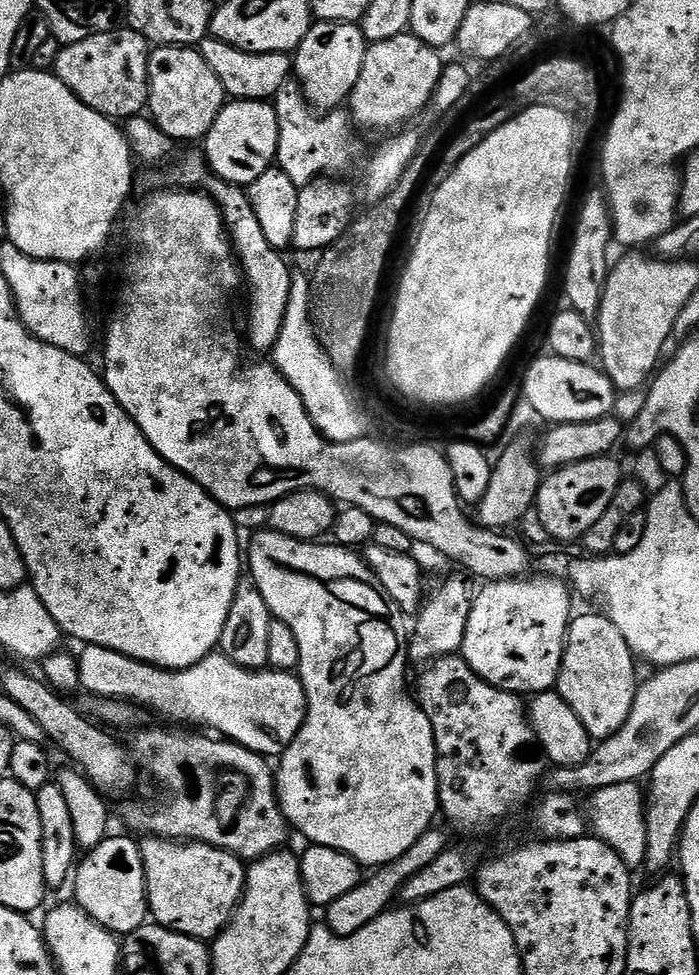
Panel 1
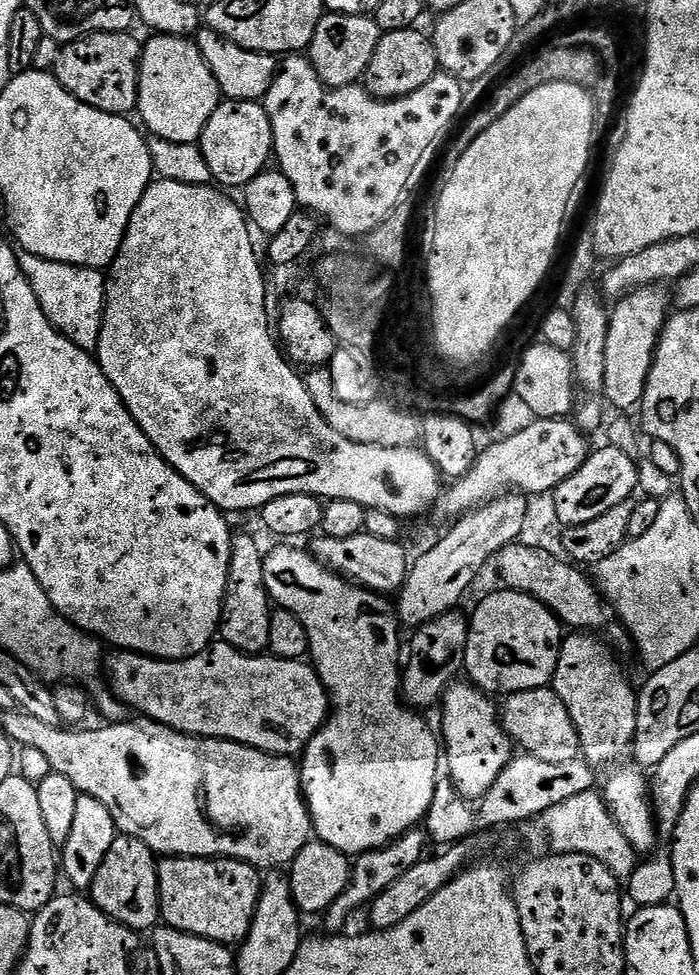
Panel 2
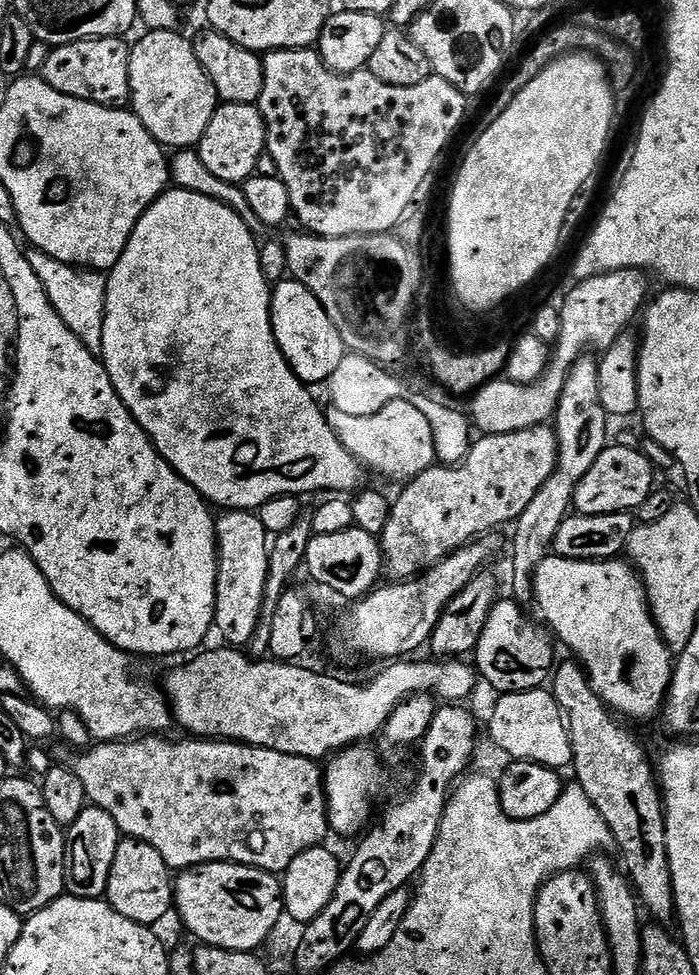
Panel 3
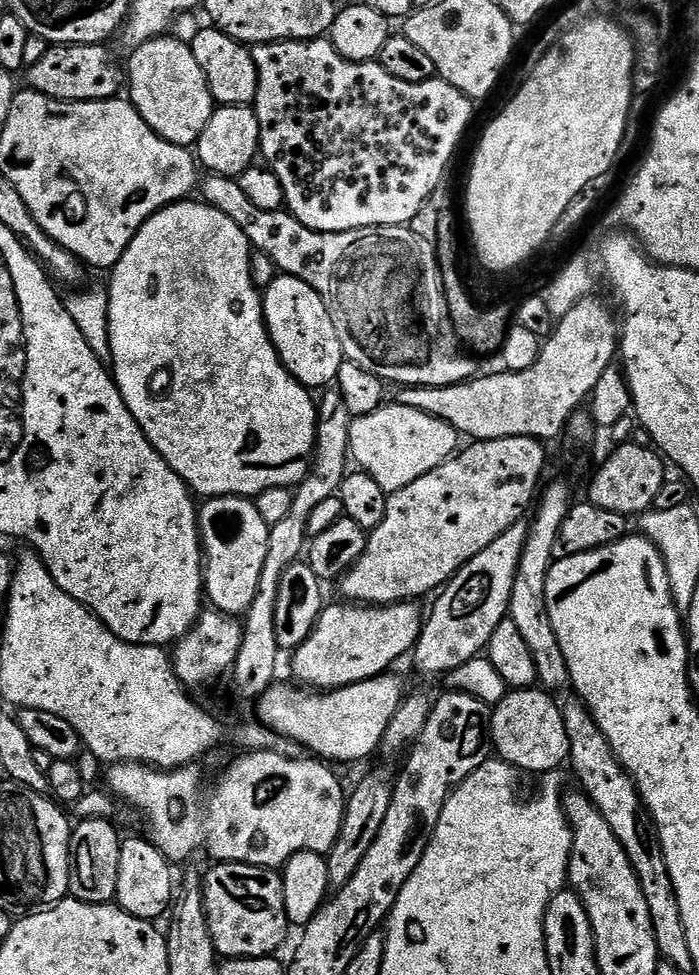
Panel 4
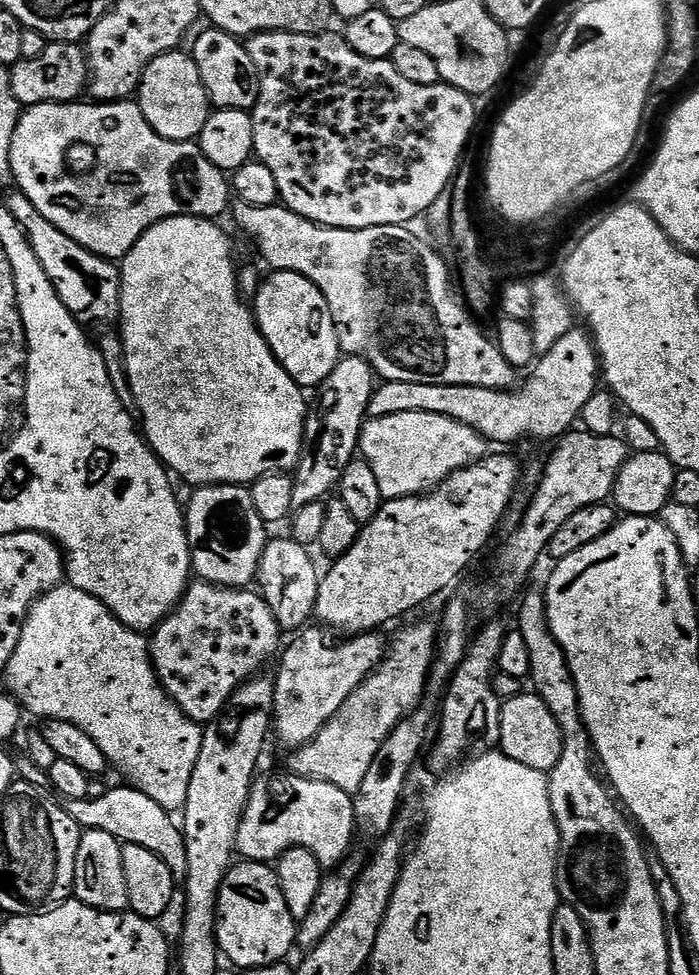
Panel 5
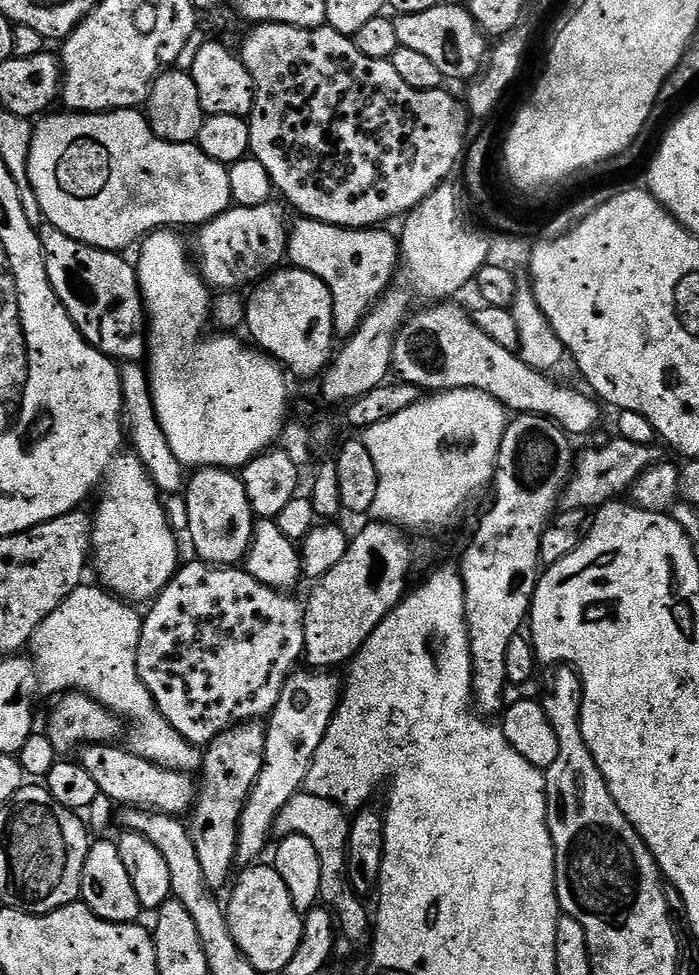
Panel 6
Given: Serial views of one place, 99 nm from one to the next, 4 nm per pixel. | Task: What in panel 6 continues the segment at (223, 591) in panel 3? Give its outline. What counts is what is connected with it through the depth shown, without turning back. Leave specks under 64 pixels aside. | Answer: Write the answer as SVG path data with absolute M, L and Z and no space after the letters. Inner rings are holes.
M201 468L191 473L188 492L188 536L199 559L213 566L236 566L248 554L256 520L246 498L246 486L235 471L226 468Z

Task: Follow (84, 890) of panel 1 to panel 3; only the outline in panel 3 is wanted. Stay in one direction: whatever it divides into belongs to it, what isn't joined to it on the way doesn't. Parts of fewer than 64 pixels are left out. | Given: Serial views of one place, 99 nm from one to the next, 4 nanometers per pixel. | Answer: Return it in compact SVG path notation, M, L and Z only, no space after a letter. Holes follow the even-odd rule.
M121 839L114 854L114 866L110 866L110 882L106 899L111 908L118 910L130 922L156 926L167 912L174 908L174 876L168 863L150 846L141 840Z

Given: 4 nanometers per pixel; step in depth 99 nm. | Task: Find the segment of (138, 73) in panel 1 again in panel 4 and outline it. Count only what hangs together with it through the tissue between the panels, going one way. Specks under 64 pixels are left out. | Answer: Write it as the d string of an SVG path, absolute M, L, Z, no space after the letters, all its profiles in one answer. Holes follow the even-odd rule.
M58 44L49 47L35 66L27 69L27 87L41 92L55 100L90 102L110 100L122 92L122 64L112 57L112 52L104 44Z

